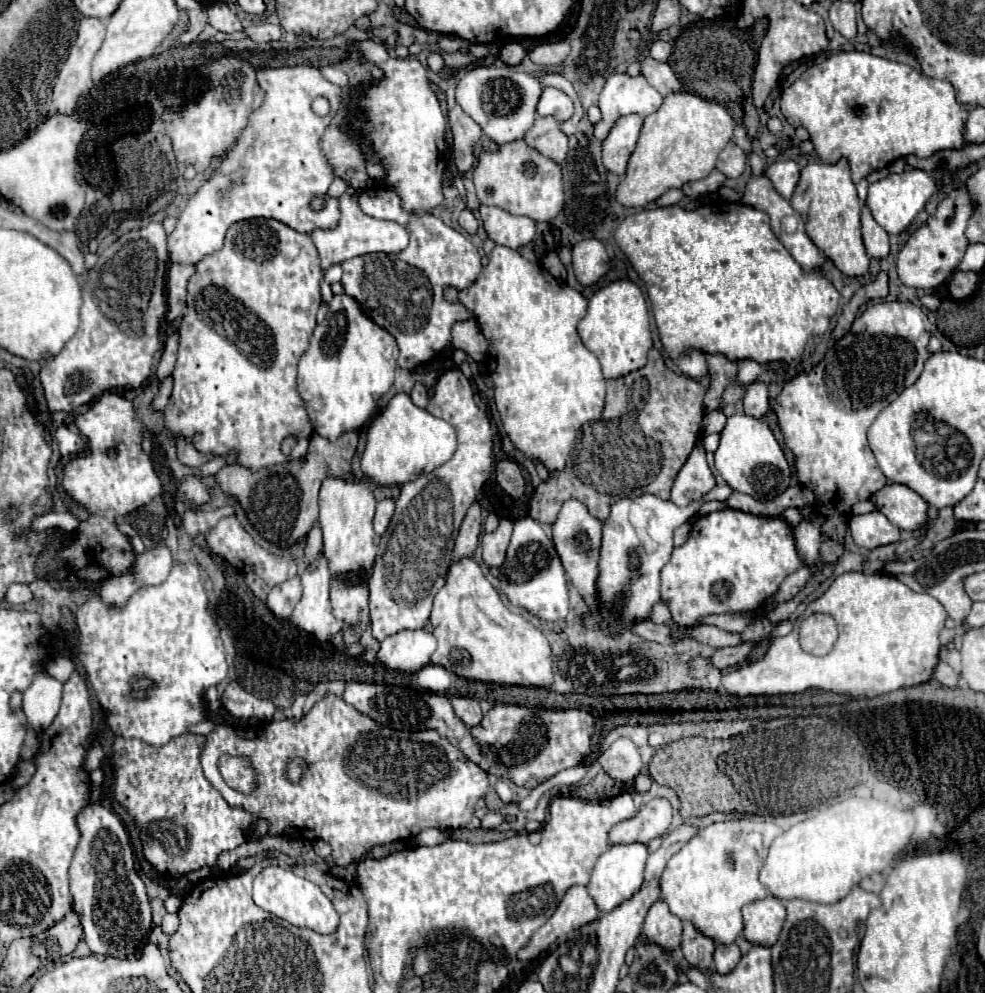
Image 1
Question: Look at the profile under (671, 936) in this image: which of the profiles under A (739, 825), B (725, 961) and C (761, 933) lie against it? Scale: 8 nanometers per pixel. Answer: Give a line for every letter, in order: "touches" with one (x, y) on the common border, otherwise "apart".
A: touches (670, 910)
B: apart
C: apart

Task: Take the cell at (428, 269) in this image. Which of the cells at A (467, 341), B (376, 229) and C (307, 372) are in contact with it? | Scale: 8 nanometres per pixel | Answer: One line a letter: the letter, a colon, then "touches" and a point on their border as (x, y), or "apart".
A: touches (456, 324)
B: touches (379, 219)
C: touches (384, 329)

